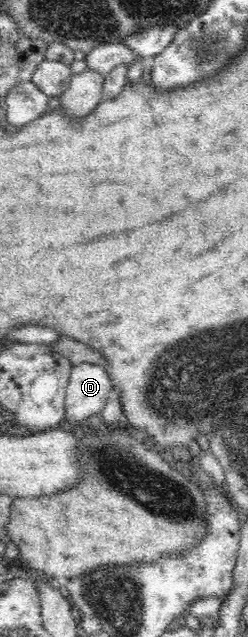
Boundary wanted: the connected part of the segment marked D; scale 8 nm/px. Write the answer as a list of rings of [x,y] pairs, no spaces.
[[[101,365],[74,366],[65,393],[65,426],[81,428],[89,417],[104,410],[114,391],[112,379]]]

